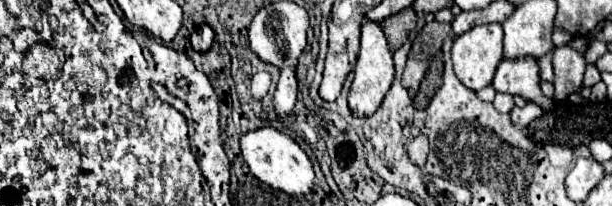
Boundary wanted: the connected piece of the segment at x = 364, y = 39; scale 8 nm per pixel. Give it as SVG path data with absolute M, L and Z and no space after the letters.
M365 21L361 27L361 49L359 49L359 57L357 57L357 65L355 65L355 79L351 83L351 91L349 91L349 107L353 111L353 115L357 117L369 117L373 115L385 93L389 91L391 83L393 83L393 57L391 51L387 49L387 39L381 31L381 27L373 21Z

